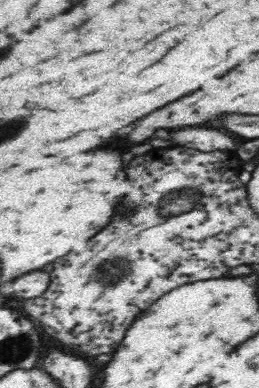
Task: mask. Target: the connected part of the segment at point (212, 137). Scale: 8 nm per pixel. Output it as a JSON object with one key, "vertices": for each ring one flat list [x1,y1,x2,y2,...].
{"vertices":[[206,126,174,130,174,132,170,132,168,138,150,138,150,144,156,146,156,148,180,144,180,146,192,147,206,152,224,150,224,148,230,148,230,150,236,148,234,140,228,134,218,132,214,128,206,128]]}

